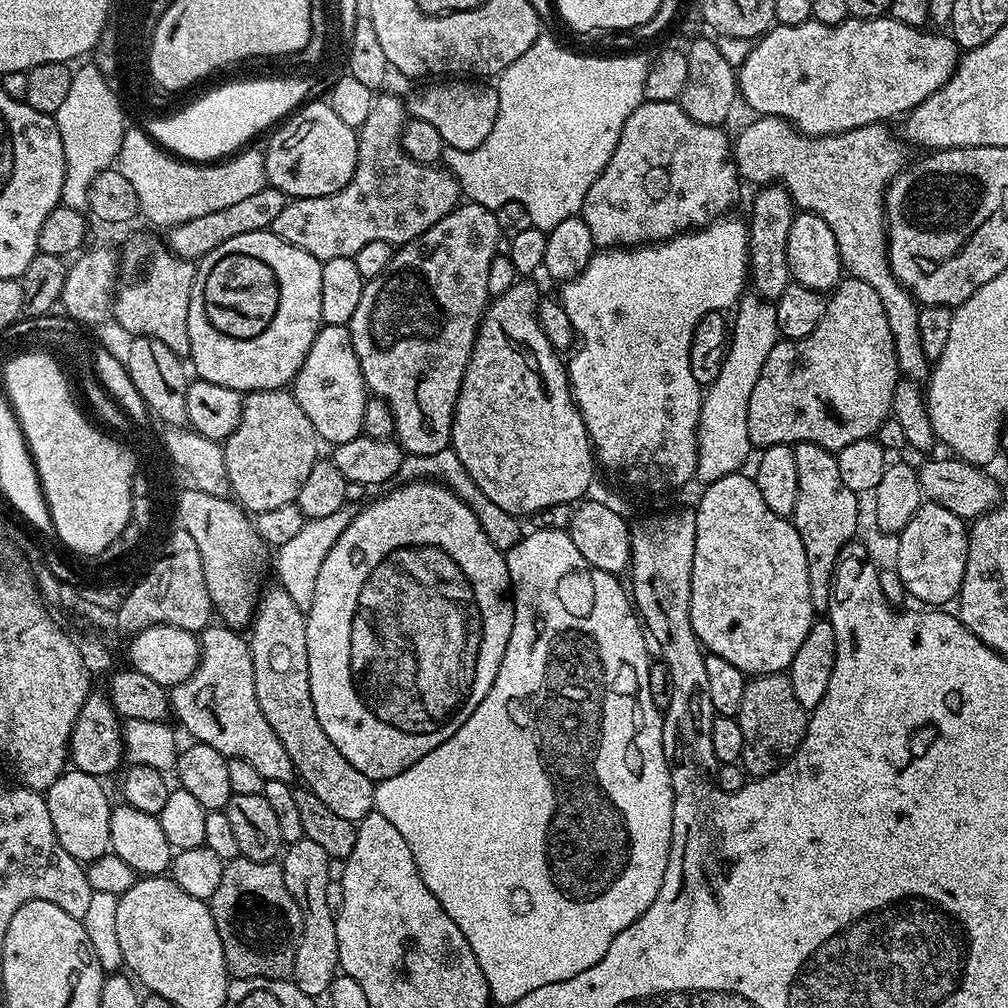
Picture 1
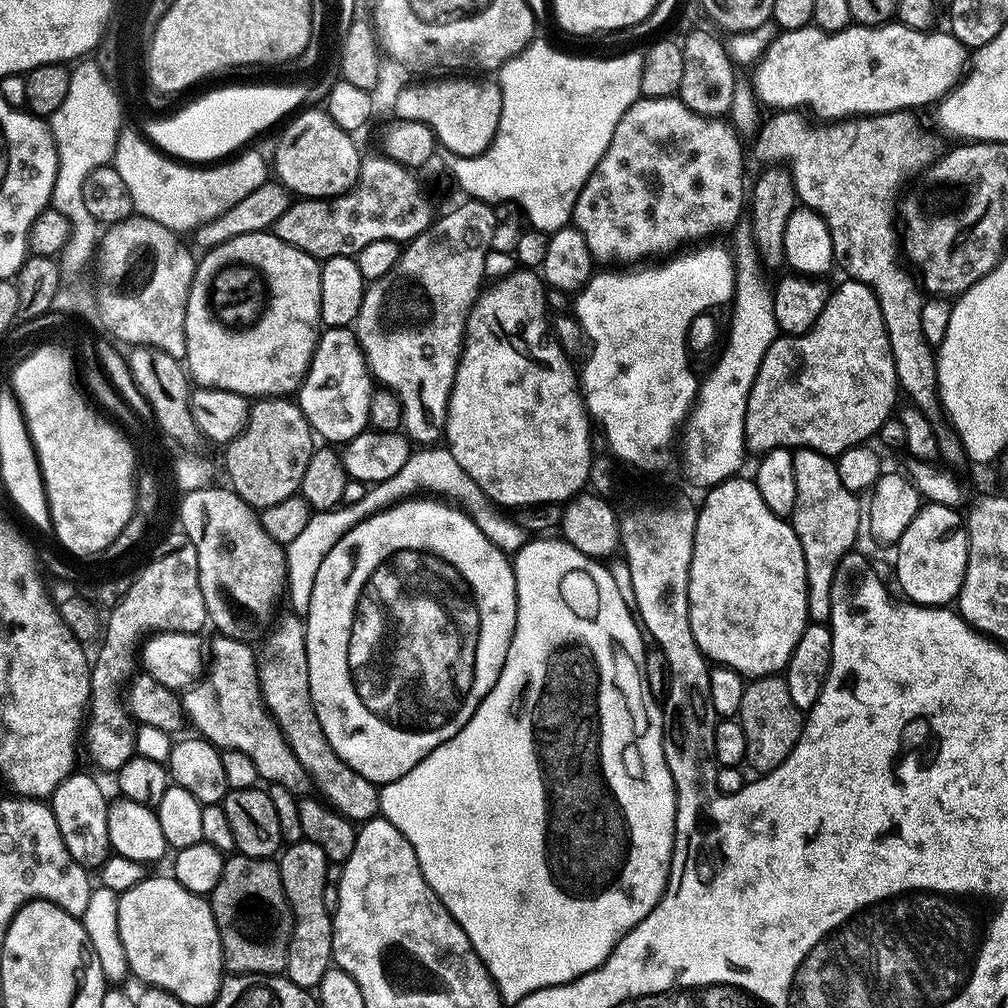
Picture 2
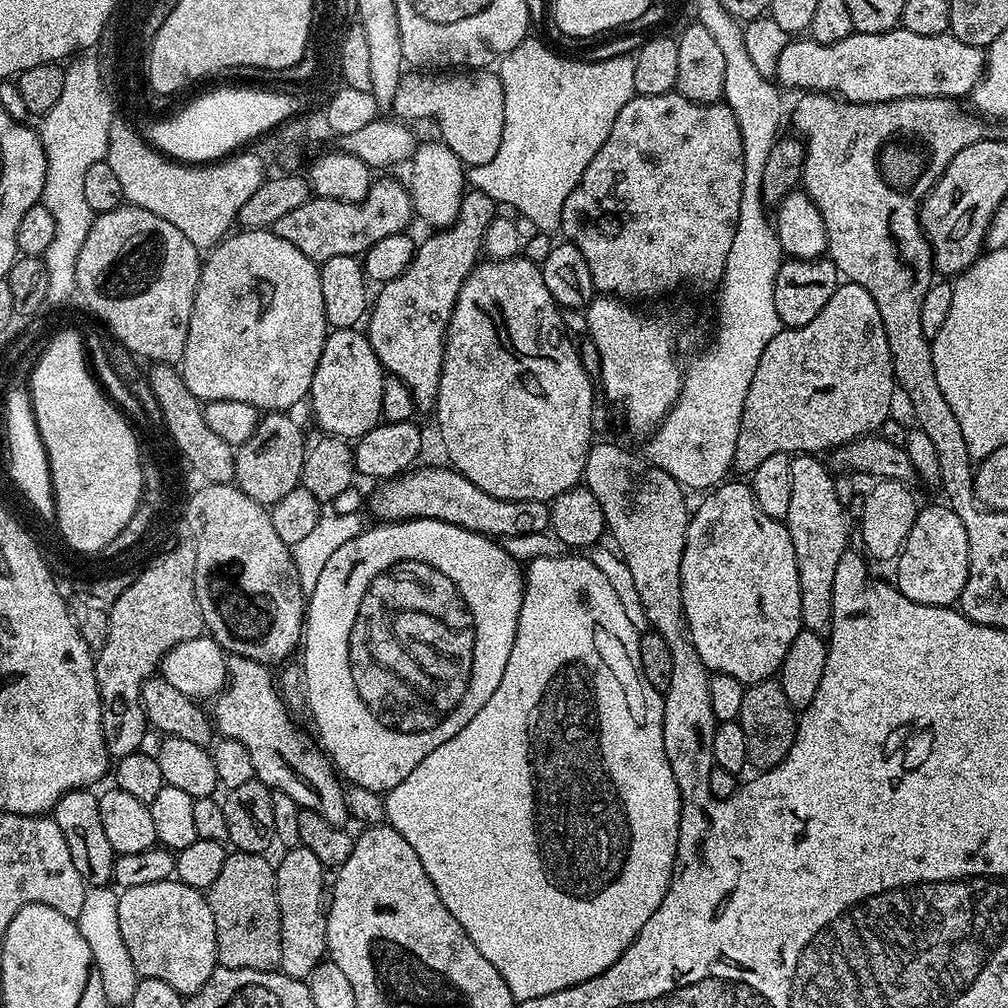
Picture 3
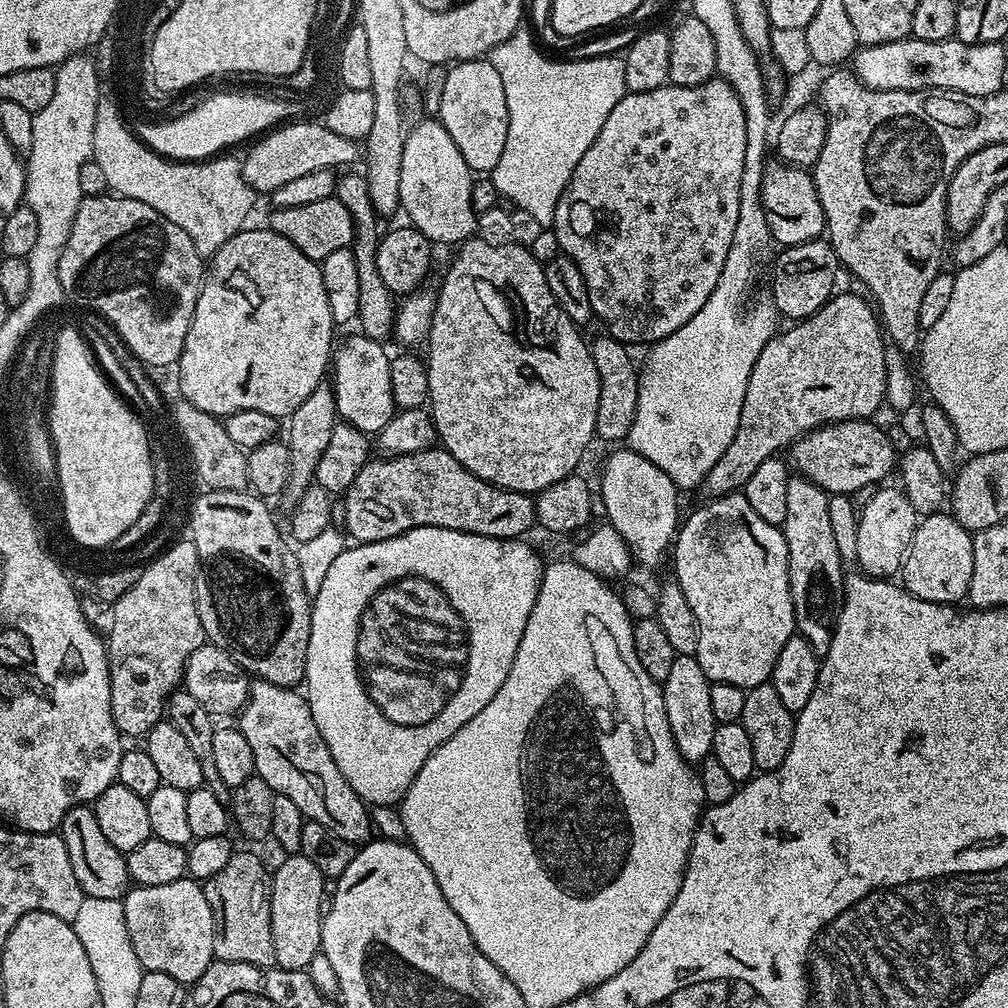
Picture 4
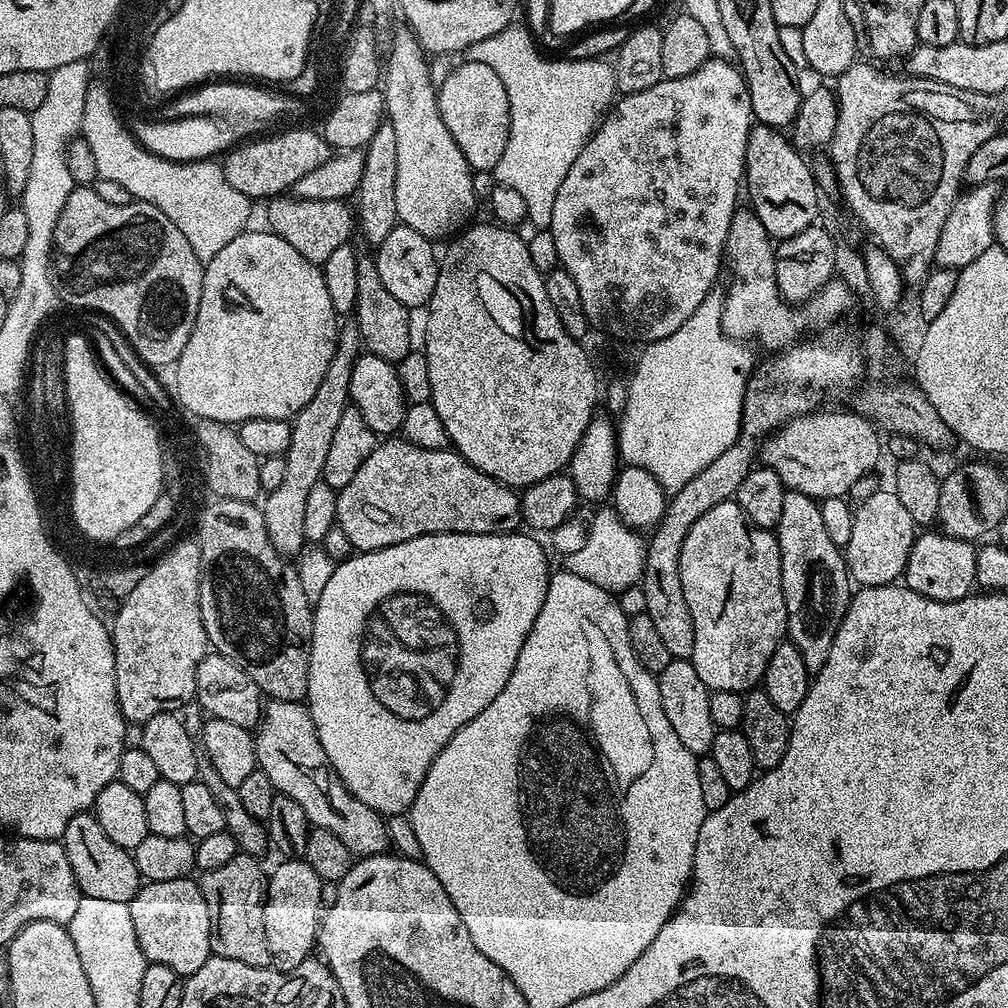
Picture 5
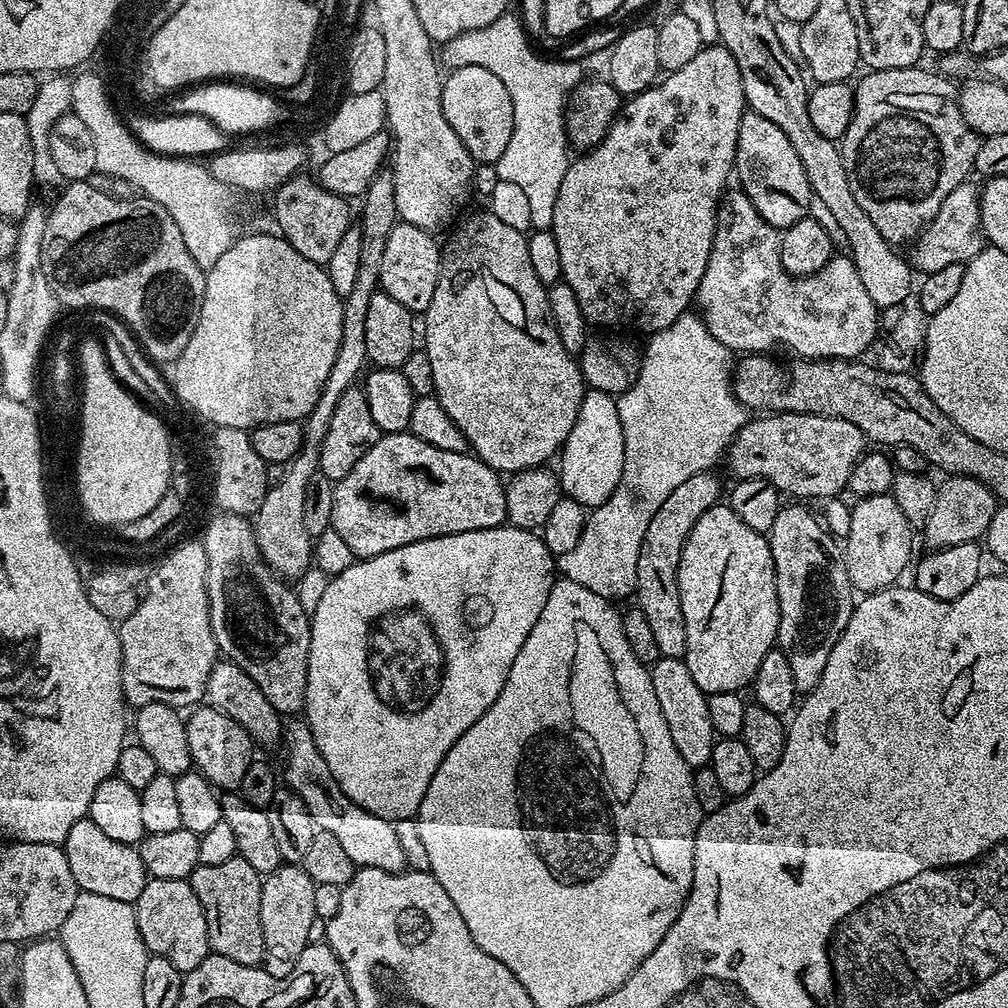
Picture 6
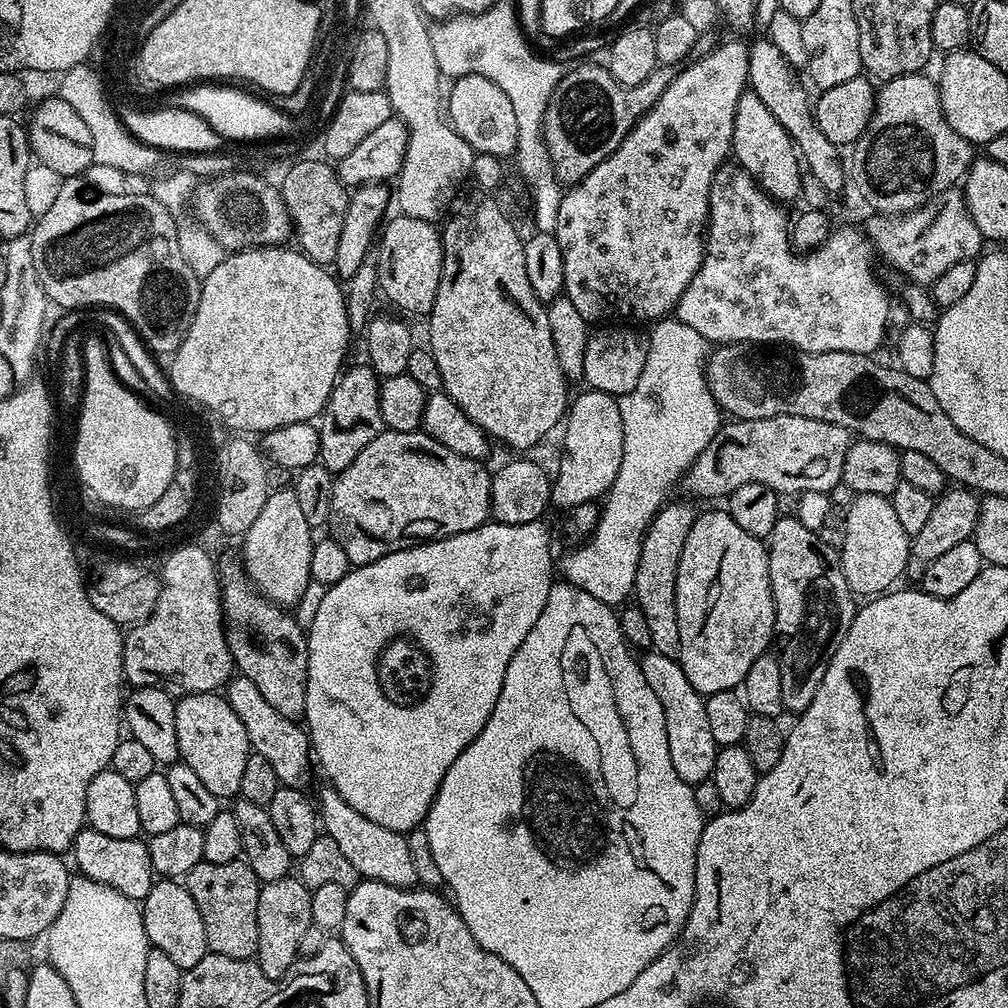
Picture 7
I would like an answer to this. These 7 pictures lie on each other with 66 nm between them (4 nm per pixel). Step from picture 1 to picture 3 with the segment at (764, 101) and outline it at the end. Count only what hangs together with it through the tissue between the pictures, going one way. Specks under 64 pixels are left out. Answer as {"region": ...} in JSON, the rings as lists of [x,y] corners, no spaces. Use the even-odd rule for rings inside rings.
{"region":[[[897,26],[892,31],[882,34],[853,31],[852,35],[844,38],[842,42],[834,44],[819,44],[811,38],[793,39],[778,58],[775,79],[785,89],[788,87],[826,92],[850,100],[854,104],[877,104],[887,100],[935,96],[961,98],[960,96],[967,97],[974,91],[976,83],[984,76],[985,63],[986,52],[983,47],[962,42],[957,36],[910,34],[910,30]]]}

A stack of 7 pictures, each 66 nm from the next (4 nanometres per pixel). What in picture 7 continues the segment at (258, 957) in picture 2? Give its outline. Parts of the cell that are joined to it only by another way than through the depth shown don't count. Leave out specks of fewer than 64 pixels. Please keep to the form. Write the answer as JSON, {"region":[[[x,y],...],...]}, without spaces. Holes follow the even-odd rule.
{"region":[[[237,858],[230,862],[206,862],[201,860],[194,870],[182,877],[198,914],[202,914],[202,926],[206,926],[206,942],[209,952],[217,952],[226,958],[252,960],[258,950],[258,894],[262,887],[260,880]]]}

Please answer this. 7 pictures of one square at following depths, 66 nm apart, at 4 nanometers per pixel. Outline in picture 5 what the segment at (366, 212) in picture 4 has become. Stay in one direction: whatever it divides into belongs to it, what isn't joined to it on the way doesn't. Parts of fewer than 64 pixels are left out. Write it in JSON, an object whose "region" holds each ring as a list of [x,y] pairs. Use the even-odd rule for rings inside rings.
{"region":[[[358,255],[358,298],[356,299],[356,311],[354,313],[354,323],[360,331],[361,345],[371,355],[399,362],[406,358],[408,352],[413,351],[412,344],[412,324],[408,321],[410,310],[390,290],[386,290],[382,278],[378,278],[375,255]]]}

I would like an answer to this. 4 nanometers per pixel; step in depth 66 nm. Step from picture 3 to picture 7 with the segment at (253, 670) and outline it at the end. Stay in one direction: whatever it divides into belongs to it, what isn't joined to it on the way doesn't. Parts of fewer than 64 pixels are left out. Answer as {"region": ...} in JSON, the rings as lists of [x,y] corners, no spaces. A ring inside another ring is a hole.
{"region":[[[324,786],[318,796],[318,819],[323,831],[338,847],[342,849],[342,855],[358,870],[361,878],[386,882],[390,886],[398,888],[410,888],[417,883],[414,874],[414,858],[410,858],[410,846],[405,833],[386,830],[386,826],[378,826],[378,822],[370,822],[370,818],[362,818],[350,802],[346,802],[339,796],[336,789]]]}

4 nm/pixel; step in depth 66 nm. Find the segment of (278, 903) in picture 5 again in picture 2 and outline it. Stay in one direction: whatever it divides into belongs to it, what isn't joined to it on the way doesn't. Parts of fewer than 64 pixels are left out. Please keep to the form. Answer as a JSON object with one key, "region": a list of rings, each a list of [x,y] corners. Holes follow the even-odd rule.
{"region":[[[302,839],[297,844],[287,845],[279,853],[280,877],[282,890],[288,899],[292,911],[292,937],[288,947],[288,957],[284,972],[297,987],[315,989],[321,982],[328,968],[333,967],[332,959],[332,912],[329,895],[328,868],[330,861],[322,849],[314,846],[314,842]]]}

